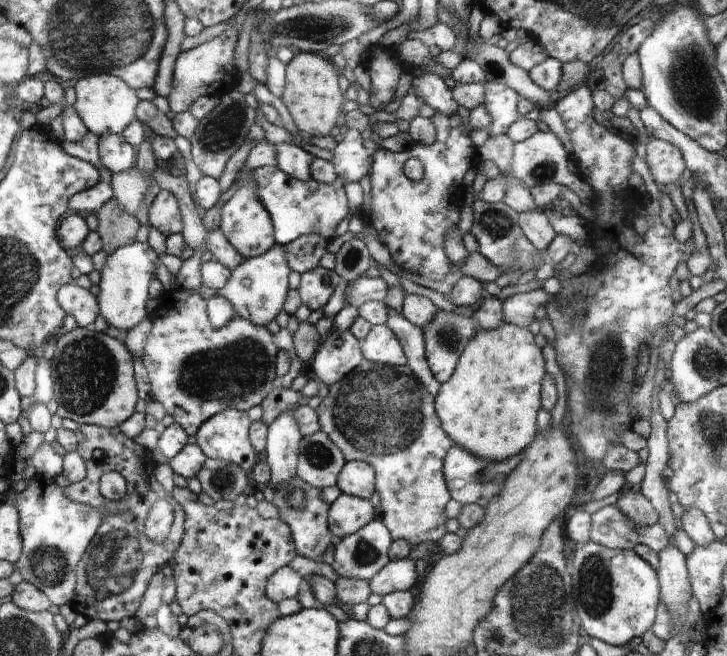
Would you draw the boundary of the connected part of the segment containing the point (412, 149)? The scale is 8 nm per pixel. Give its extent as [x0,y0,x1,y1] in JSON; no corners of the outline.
[363,112,478,280]

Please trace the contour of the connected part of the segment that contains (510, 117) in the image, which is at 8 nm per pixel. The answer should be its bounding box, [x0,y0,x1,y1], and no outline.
[483,80,520,136]

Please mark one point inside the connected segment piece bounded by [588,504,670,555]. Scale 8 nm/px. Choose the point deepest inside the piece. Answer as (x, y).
(609, 527)

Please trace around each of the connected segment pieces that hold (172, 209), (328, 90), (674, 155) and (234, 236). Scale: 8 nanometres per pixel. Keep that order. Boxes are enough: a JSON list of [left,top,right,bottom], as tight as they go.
[[148,189,183,236],[280,53,342,136],[645,138,684,188],[219,168,276,259]]

